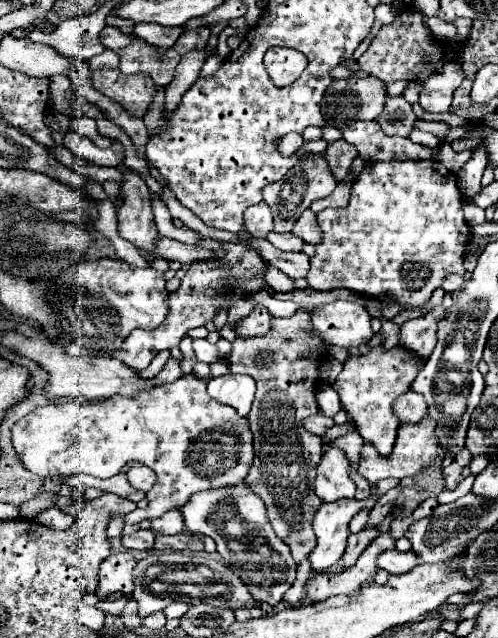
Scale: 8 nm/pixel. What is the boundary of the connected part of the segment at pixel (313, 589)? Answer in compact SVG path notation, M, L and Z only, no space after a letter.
M384 531L382 535L378 535L358 557L358 561L340 571L340 573L314 573L308 583L306 583L306 597L310 603L318 603L324 599L330 599L334 595L358 595L364 583L374 583L378 567L376 567L376 559L380 557L380 553L394 549L394 537L388 531Z

